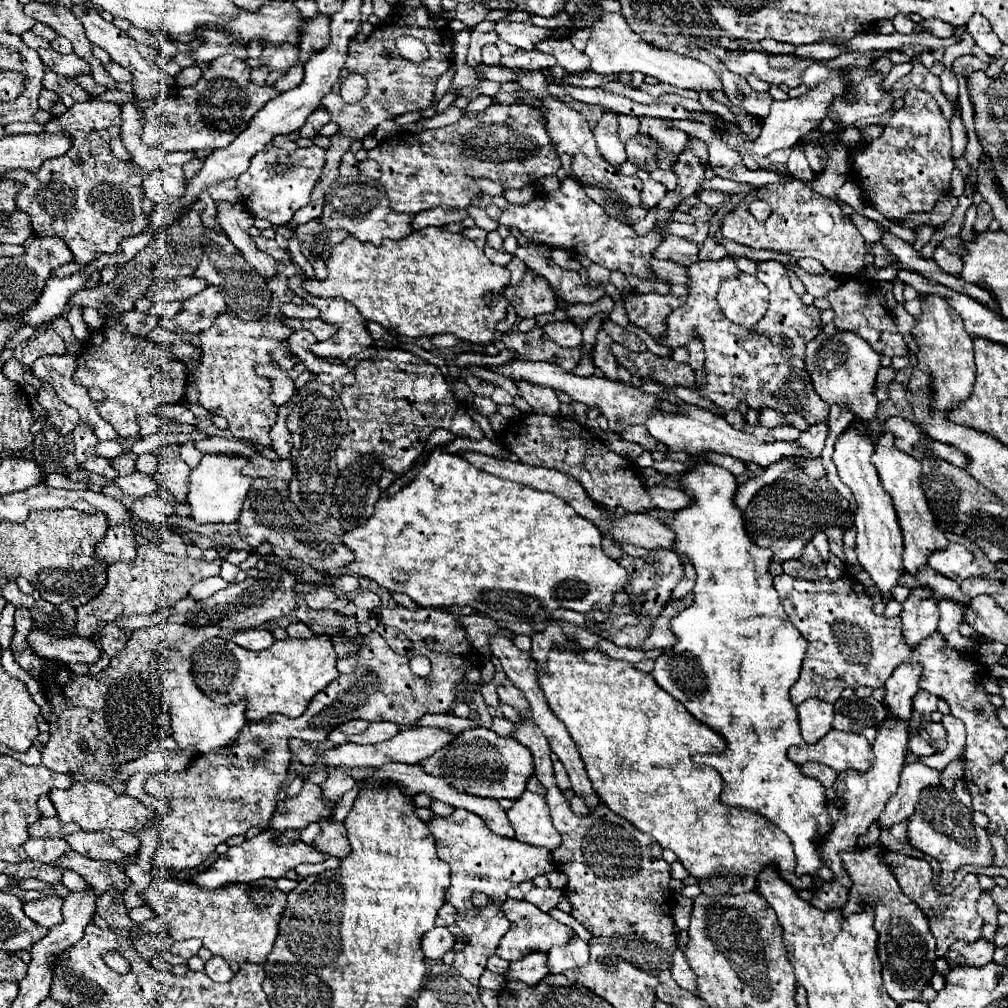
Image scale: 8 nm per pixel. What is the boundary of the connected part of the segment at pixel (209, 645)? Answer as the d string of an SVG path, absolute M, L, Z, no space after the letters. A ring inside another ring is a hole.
M329 636L277 640L277 644L261 652L215 638L203 642L193 652L191 672L195 684L205 692L205 696L211 696L213 704L227 706L245 700L247 718L259 722L269 714L283 714L291 718L303 714L311 698L339 676L335 662L337 654Z

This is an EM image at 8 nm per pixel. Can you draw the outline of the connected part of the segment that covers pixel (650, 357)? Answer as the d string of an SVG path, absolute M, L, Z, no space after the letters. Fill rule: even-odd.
M621 344L611 346L617 362L625 366L633 376L649 376L653 380L667 380L667 386L693 386L695 374L689 364L679 364L673 358L659 358L651 352L635 354Z

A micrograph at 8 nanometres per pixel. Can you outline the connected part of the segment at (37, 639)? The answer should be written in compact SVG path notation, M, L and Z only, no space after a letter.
M33 628L27 634L27 642L31 644L31 648L39 656L51 658L51 660L59 660L63 664L71 664L71 662L93 664L99 658L99 650L93 644L93 640L55 638L49 632L45 632L45 630Z

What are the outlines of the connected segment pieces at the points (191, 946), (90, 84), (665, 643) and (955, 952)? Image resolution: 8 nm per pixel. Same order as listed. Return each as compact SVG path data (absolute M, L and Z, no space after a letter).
M189 938L189 940L181 940L181 942L173 942L171 948L169 948L169 952L175 954L175 956L181 956L181 958L185 958L185 960L189 960L191 956L195 956L195 954L199 952L201 946L203 946L203 944L201 944L199 940Z
M77 74L73 80L75 80L87 94L91 94L91 96L99 96L99 94L103 94L103 92L107 90L107 88L103 88L101 84L97 84L91 74Z
M651 632L643 642L641 650L663 650L675 644L675 636L671 632Z
M979 940L979 942L957 942L949 948L949 952L945 954L947 962L953 962L955 966L985 966L993 960L993 952L995 952L995 944L987 942L987 940Z

